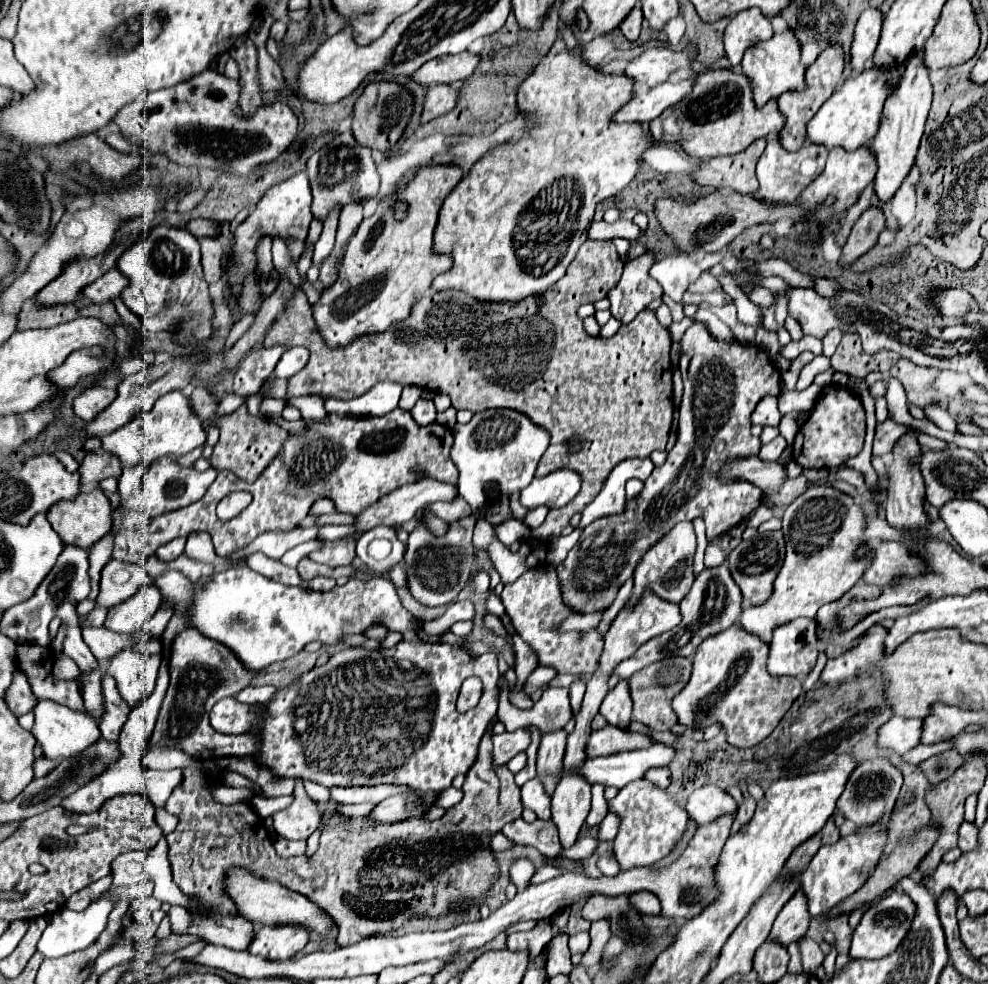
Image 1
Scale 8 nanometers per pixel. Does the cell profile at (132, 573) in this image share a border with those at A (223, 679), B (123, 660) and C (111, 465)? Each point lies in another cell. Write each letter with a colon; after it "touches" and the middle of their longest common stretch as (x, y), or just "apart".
A: apart
B: apart
C: apart

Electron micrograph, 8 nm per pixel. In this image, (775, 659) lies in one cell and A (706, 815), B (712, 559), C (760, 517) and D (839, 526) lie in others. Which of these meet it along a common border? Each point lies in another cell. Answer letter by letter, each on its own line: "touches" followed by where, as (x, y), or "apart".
A: apart
B: apart
C: apart
D: touches (788, 622)

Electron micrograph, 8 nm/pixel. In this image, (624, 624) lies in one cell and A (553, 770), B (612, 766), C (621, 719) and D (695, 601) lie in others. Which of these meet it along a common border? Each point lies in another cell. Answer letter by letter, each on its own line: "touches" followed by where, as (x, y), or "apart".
A: touches (565, 753)
B: touches (581, 765)
C: touches (602, 700)
D: touches (652, 638)

